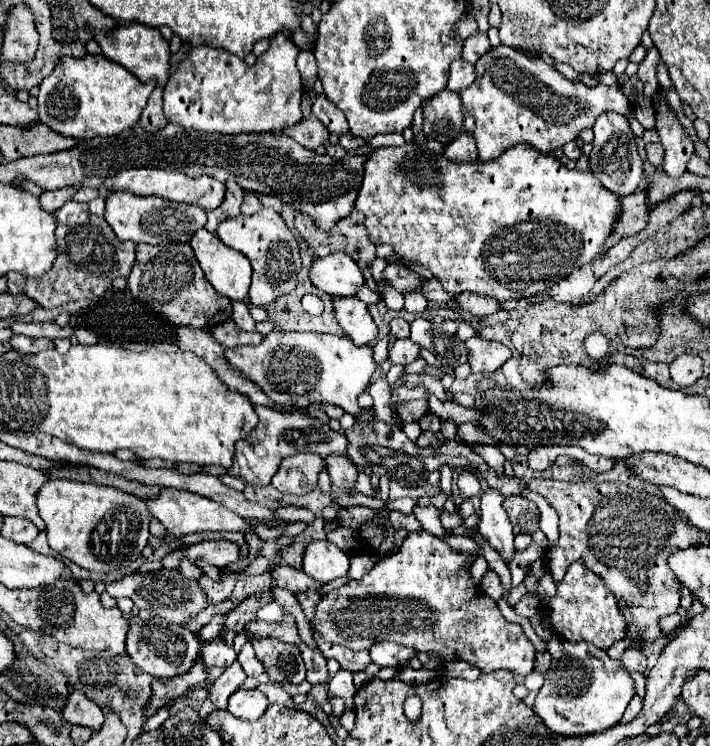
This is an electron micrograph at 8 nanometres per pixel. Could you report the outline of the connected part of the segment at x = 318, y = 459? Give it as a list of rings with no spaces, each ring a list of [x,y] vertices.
[[[301,452],[281,462],[271,484],[283,494],[309,494],[317,488],[317,476],[321,470],[327,470],[323,456],[317,456],[315,452]]]

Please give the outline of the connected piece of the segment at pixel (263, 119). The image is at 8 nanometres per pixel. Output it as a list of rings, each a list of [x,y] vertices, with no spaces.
[[[281,32],[273,36],[269,48],[257,58],[253,66],[247,66],[239,56],[225,52],[223,48],[207,48],[197,46],[191,54],[179,62],[175,74],[169,78],[163,94],[163,110],[169,124],[179,124],[187,130],[197,132],[221,132],[221,134],[237,134],[237,132],[281,132],[293,124],[299,124],[301,114],[301,98],[303,84],[299,70],[295,66],[295,58],[299,48],[291,38]]]

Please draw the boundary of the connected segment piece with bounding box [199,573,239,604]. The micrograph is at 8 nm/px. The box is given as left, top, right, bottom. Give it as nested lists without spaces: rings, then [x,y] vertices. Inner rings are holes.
[[[228,573],[223,576],[221,582],[215,582],[215,580],[211,580],[209,576],[201,576],[201,578],[199,578],[199,584],[201,584],[201,588],[205,590],[209,602],[211,602],[211,604],[219,604],[219,602],[223,602],[223,600],[229,596],[229,592],[233,590],[237,578],[239,578],[239,574]]]

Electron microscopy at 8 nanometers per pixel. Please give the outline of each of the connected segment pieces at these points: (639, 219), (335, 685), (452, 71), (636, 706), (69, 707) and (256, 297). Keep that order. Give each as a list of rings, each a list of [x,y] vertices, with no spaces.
[[[645,186],[621,200],[621,216],[617,216],[617,228],[613,228],[613,242],[639,234],[647,224],[649,204],[645,198]]]
[[[339,672],[333,676],[333,682],[329,682],[329,698],[343,698],[347,710],[353,708],[353,696],[355,696],[353,676],[349,672]]]
[[[453,60],[449,68],[449,82],[447,88],[453,92],[461,92],[463,88],[471,86],[475,80],[475,68],[465,60]]]
[[[635,696],[635,698],[629,702],[629,706],[627,706],[621,722],[631,722],[631,720],[641,712],[641,708],[643,708],[643,698],[641,698],[641,696]]]
[[[71,690],[67,696],[67,702],[61,710],[61,716],[69,722],[69,724],[81,724],[81,726],[89,726],[93,730],[99,730],[103,724],[103,712],[97,704],[93,704],[91,700],[87,700],[83,696],[83,692]]]
[[[263,208],[253,216],[237,216],[225,220],[217,228],[217,236],[227,246],[243,252],[251,260],[253,282],[249,290],[249,300],[255,306],[269,306],[279,296],[293,292],[293,286],[297,286],[297,274],[301,270],[299,242],[295,240],[293,232],[285,226],[281,214],[277,214],[273,208]]]

